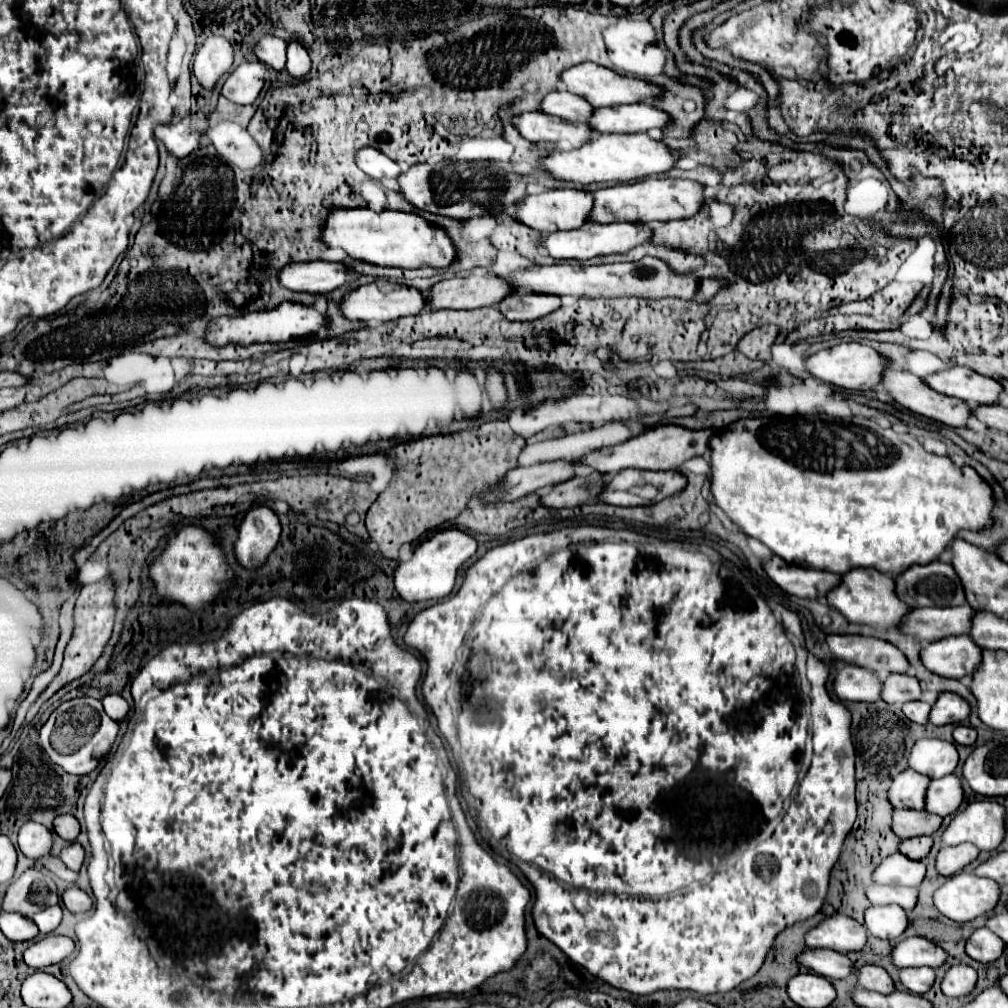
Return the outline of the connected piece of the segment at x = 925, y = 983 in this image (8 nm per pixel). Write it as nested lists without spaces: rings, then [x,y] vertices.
[[[903,968],[901,970],[901,982],[913,992],[913,994],[925,994],[931,990],[935,982],[935,970],[933,968]]]

